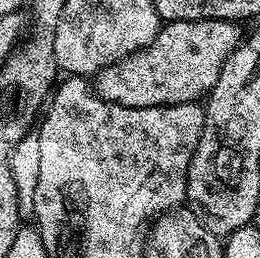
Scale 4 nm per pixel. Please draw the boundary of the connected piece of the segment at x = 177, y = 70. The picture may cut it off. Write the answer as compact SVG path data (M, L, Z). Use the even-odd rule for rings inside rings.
M199 19L198 21L174 21L173 23L165 22L161 26L160 31L156 34L156 39L149 47L144 47L141 51L134 52L133 55L122 57L118 61L114 61L109 67L103 67L101 71L97 71L94 76L94 90L98 97L102 97L106 101L110 101L114 105L126 105L134 109L142 109L143 107L169 107L175 103L194 103L203 100L208 92L218 81L218 77L222 73L222 65L226 65L226 61L234 53L234 49L240 46L242 42L242 31L240 35L241 24L230 19Z

